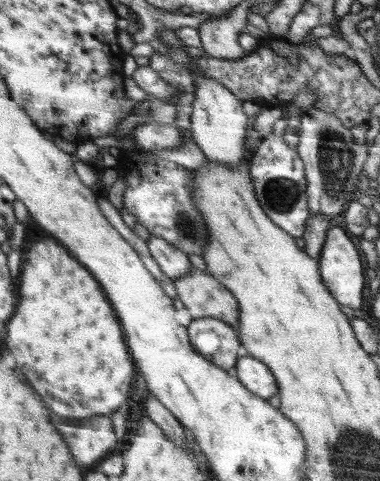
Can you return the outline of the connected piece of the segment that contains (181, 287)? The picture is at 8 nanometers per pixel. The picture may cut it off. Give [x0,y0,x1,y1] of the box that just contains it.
[173,267,240,331]

